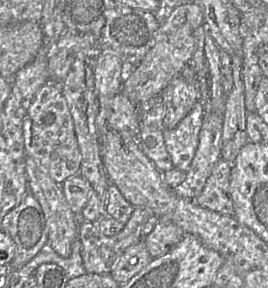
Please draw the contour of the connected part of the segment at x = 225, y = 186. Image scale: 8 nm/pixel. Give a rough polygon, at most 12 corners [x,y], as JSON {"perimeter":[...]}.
{"perimeter":[[220,158],[194,202],[234,216],[231,164]]}

